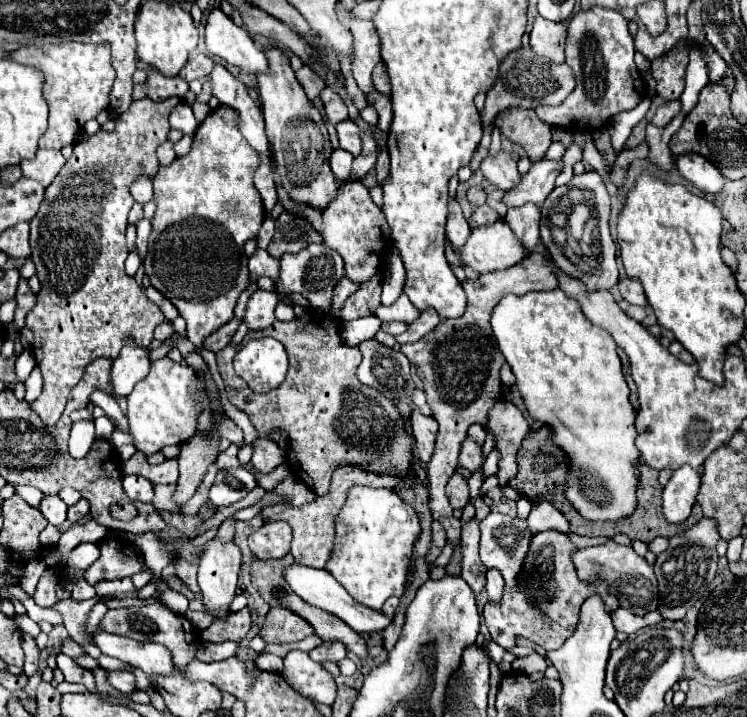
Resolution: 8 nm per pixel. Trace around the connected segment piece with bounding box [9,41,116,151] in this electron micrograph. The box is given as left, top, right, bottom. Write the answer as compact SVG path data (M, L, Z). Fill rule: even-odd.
M69 41L39 47L29 45L9 53L9 57L15 63L39 69L45 77L43 97L49 103L49 129L39 139L41 149L61 151L65 145L73 145L83 125L109 107L109 93L116 73L111 64L109 44ZM57 49L61 49L61 53L57 53Z

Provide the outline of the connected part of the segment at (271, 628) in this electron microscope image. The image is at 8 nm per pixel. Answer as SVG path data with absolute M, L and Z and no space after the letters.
M275 607L269 611L259 635L265 643L291 643L315 633L313 627L293 611L285 607Z

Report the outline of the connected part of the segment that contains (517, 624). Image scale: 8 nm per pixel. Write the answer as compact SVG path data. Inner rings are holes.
M543 531L533 535L527 557L523 561L523 569L517 575L517 585L503 589L503 597L499 601L487 601L483 615L485 623L489 627L489 633L495 643L503 647L517 645L517 637L525 637L529 641L535 641L543 645L545 649L559 649L567 637L573 635L575 625L579 621L579 609L581 603L593 593L603 595L607 613L613 613L619 605L617 599L607 595L607 591L601 593L603 587L599 585L585 585L577 579L575 565L571 561L573 543L565 533L559 531ZM543 615L549 617L549 621L543 619Z

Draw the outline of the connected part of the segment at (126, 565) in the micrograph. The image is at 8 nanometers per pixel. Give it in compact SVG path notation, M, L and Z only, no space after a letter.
M107 537L101 541L99 547L101 547L101 557L85 571L85 581L89 585L107 579L133 577L143 569L141 563L137 561L137 553L133 545Z

